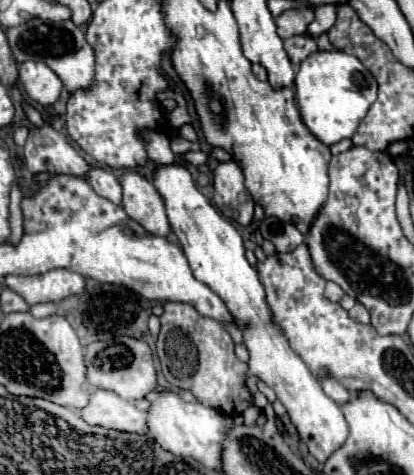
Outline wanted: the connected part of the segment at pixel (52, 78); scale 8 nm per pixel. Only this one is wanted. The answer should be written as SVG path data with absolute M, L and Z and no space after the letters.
M25 61L19 65L19 81L29 99L41 105L53 105L63 91L63 83L55 71L41 61Z

